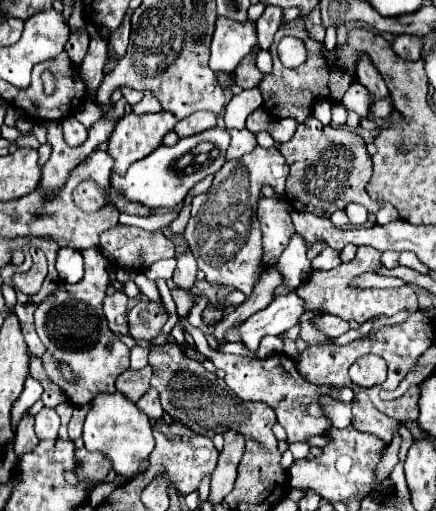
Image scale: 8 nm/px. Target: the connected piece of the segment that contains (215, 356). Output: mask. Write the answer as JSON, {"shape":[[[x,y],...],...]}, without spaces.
{"shape":[[[199,329],[199,335],[193,337],[195,347],[199,353],[211,357],[211,361],[215,363],[217,369],[225,371],[225,383],[231,391],[235,391],[237,397],[245,399],[245,401],[263,401],[267,403],[275,415],[277,421],[285,427],[287,431],[287,443],[295,443],[295,441],[307,441],[313,435],[325,435],[331,429],[331,421],[325,415],[319,399],[323,395],[337,399],[341,403],[351,403],[353,401],[353,389],[349,387],[327,387],[327,385],[313,385],[309,383],[297,369],[295,369],[295,361],[291,357],[287,357],[285,353],[275,353],[267,359],[245,359],[239,355],[225,355],[219,353],[215,349],[209,349],[209,343],[205,339],[205,333]]]}

